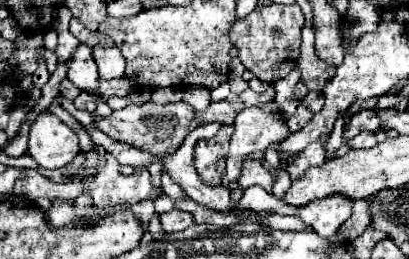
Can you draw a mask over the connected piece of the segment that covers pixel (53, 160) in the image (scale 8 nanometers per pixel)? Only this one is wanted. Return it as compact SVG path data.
M41 113L31 125L27 151L43 169L61 169L77 155L79 141L59 117Z

